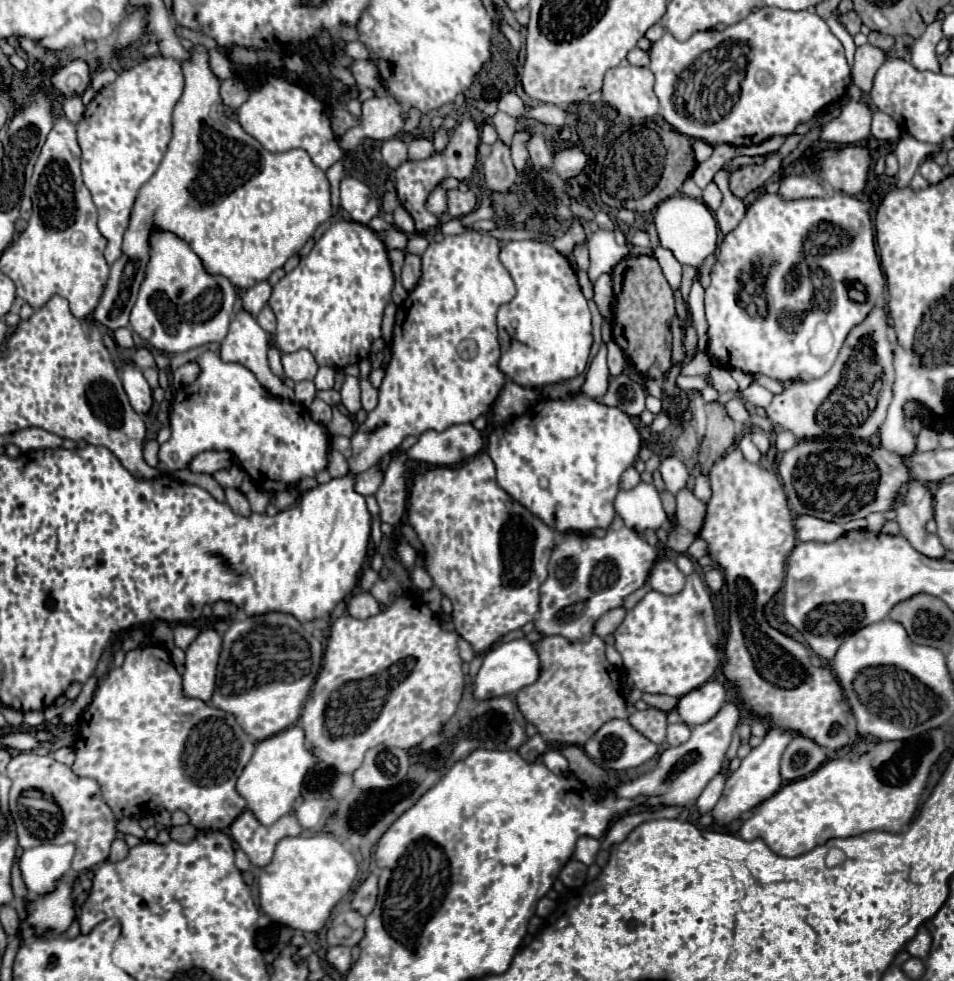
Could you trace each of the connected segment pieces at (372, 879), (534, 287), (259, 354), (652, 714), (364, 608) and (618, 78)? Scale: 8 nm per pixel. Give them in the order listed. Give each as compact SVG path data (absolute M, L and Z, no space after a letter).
M370 875L354 893L354 899L350 903L352 911L360 911L360 915L368 915L372 911L372 907L376 905L376 897L378 897L378 877Z
M508 241L500 249L500 261L516 283L516 297L498 309L498 343L502 351L498 361L500 371L506 375L506 379L530 389L564 383L584 373L592 349L592 315L568 259L550 243Z
M240 309L240 311L234 315L232 323L230 323L230 331L228 331L226 339L224 339L222 345L220 345L220 357L222 357L224 361L234 361L234 363L246 365L246 367L258 377L258 381L260 381L274 397L284 399L284 401L294 401L294 389L286 387L286 385L282 383L282 379L278 379L278 377L270 371L268 361L266 361L266 351L268 351L268 333L258 325L258 321L252 317L252 313L248 313L246 309Z
M648 707L644 711L636 711L628 717L630 725L634 729L638 729L644 737L648 737L650 741L654 741L656 745L664 743L666 741L666 727L668 727L668 721L666 721L666 713L660 711L660 709L654 709L654 707Z
M356 593L348 601L348 613L356 619L368 619L380 613L380 605L370 593Z
M624 63L606 71L602 93L604 101L618 109L620 115L640 122L658 113L658 99L652 87L654 75L648 67Z

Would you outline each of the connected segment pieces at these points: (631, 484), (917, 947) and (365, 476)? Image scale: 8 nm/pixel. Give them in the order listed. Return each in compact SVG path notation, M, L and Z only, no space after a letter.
M634 467L626 469L626 471L624 471L624 475L620 477L620 489L624 489L624 491L634 489L638 483L640 483L640 473L638 473Z
M922 925L916 933L916 937L906 945L908 953L912 957L918 957L918 959L926 959L928 957L928 951L930 951L930 945L932 945L932 937L930 937L930 931Z
M374 465L374 467L370 467L368 471L358 473L358 477L356 477L356 487L354 487L354 489L356 489L360 495L374 495L374 493L378 491L382 479L384 479L384 473L382 473L380 465Z

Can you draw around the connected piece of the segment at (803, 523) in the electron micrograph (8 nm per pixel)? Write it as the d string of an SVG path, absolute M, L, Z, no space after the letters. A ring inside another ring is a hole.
M802 515L796 519L796 535L798 535L798 541L830 543L830 541L836 541L840 535L844 535L844 527L838 523L828 523L816 517Z

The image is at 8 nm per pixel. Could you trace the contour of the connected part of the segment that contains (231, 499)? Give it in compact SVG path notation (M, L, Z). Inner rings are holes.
M226 487L224 493L226 493L226 503L232 507L234 513L250 515L250 503L248 503L248 499L246 499L246 495L242 491L238 491L234 487Z

